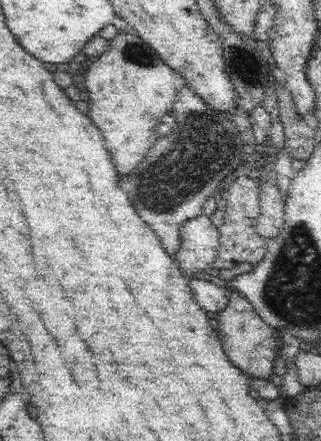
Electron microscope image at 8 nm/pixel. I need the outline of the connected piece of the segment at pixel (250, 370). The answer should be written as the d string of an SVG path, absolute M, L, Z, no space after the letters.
M230 289L230 302L224 310L214 315L217 333L224 344L223 348L230 358L230 362L238 368L242 368L246 374L261 379L269 379L276 373L276 351L279 349L274 339L273 327L266 324L261 316L255 312L252 303L238 293L236 289Z

